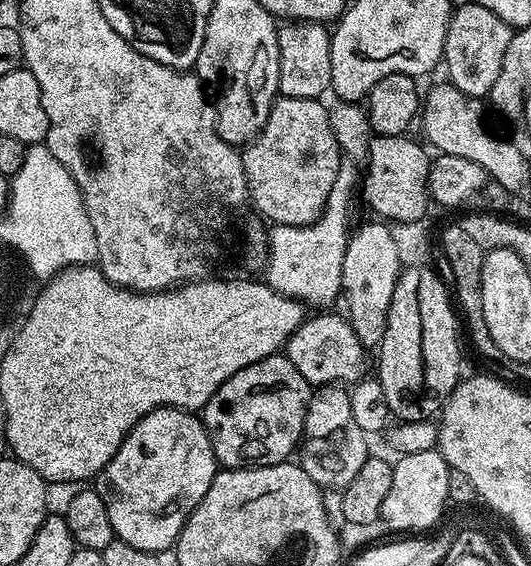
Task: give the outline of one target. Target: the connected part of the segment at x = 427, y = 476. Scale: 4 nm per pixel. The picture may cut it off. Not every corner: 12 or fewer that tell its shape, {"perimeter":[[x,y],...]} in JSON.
{"perimeter":[[436,449],[400,456],[380,522],[436,528],[449,463]]}

